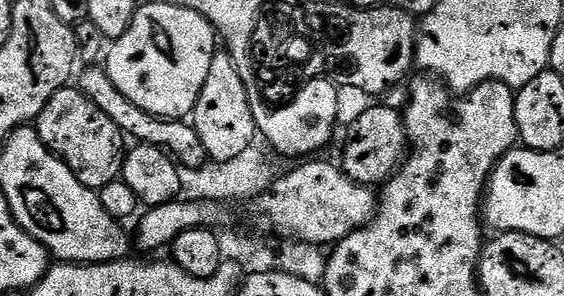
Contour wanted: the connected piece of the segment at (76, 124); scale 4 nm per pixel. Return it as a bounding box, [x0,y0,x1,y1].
[35,88,127,191]

